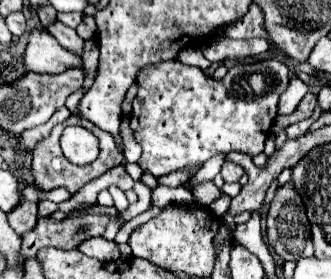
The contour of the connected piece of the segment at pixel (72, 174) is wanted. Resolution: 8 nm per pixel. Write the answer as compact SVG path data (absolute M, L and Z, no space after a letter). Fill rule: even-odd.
M70 116L70 118L64 120L62 124L54 126L54 130L52 130L52 134L50 134L48 138L44 138L42 142L36 144L34 154L32 154L32 168L30 168L30 172L32 172L32 178L34 178L34 186L40 188L40 190L50 190L50 188L56 188L56 186L64 186L70 194L76 194L86 182L90 182L90 180L102 176L102 174L106 174L106 166L116 166L116 144L112 144L112 134L110 134L110 132L104 132L104 130L100 130L100 128L96 128L96 126L94 126L92 122L88 122L88 120ZM68 124L84 126L84 128L92 130L92 132L98 136L98 140L100 140L100 144L102 144L102 150L100 150L98 160L94 160L94 162L88 164L88 166L74 166L72 162L66 160L66 156L62 154L62 148L60 148L60 136L62 136L62 130L64 130Z

